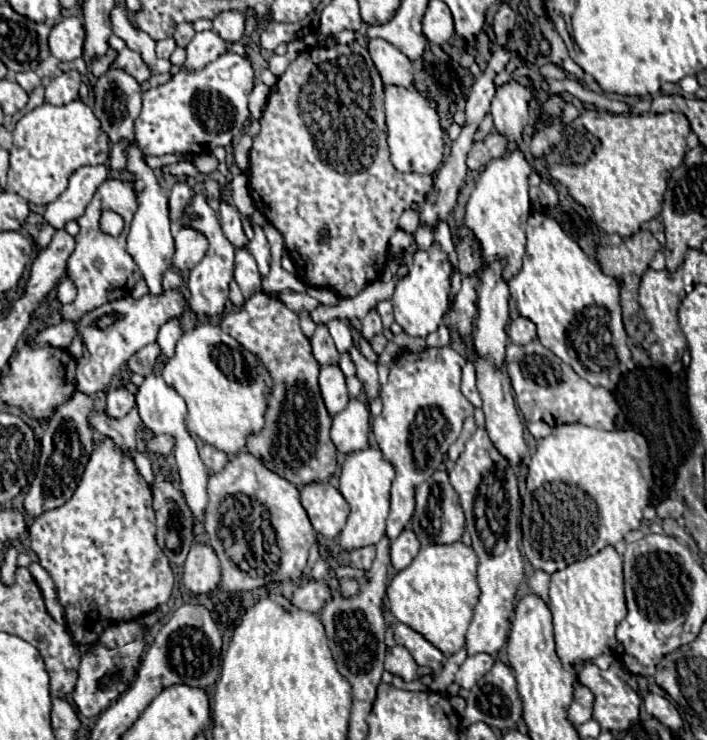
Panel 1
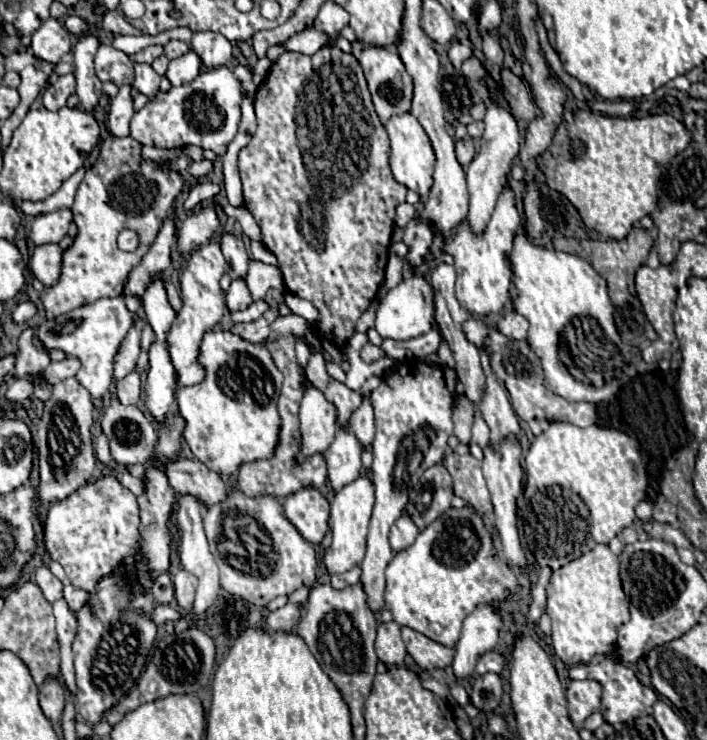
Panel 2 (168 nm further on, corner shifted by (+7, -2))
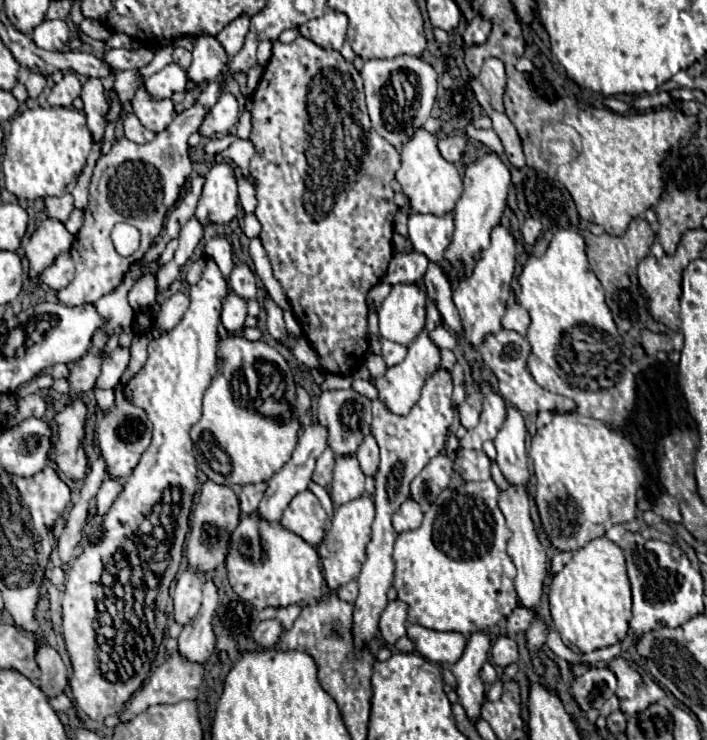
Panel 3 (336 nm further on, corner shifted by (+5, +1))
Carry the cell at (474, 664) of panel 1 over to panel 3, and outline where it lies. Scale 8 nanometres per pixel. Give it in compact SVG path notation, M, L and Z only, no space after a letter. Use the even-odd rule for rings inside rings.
M498 637L498 641L492 645L492 663L496 667L508 667L510 663L518 661L518 647L516 641L510 637Z

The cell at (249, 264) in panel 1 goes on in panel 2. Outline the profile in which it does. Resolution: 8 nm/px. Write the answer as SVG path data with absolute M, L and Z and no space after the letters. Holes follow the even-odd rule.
M232 280L232 286L226 292L226 304L228 304L230 314L234 314L238 310L246 310L252 304L252 298L250 298L250 292L248 292L244 280Z

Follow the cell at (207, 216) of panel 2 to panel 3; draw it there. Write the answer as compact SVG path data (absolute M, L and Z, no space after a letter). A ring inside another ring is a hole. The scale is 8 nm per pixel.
M214 163L206 175L194 217L204 225L226 225L238 213L238 187L232 165Z

